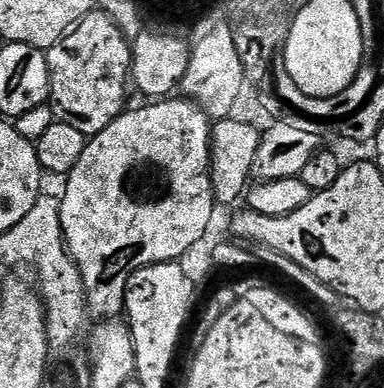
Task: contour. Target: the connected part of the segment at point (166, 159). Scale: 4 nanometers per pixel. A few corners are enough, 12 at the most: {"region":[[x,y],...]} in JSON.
{"region":[[182,96],[93,135],[60,194],[91,315],[216,211]]}

